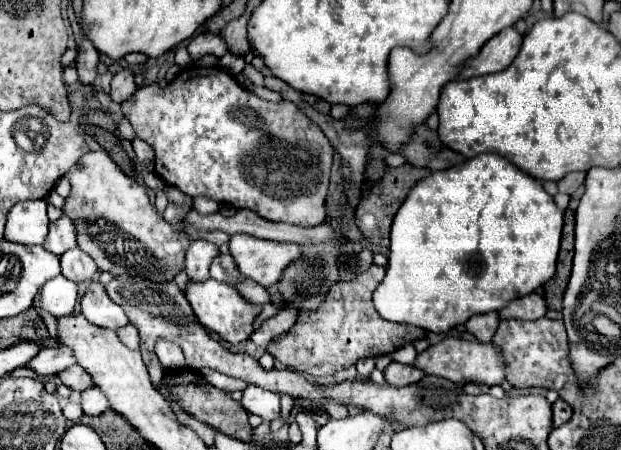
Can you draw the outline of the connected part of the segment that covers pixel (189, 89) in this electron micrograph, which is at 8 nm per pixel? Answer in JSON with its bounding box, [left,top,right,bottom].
[121,68,333,226]

